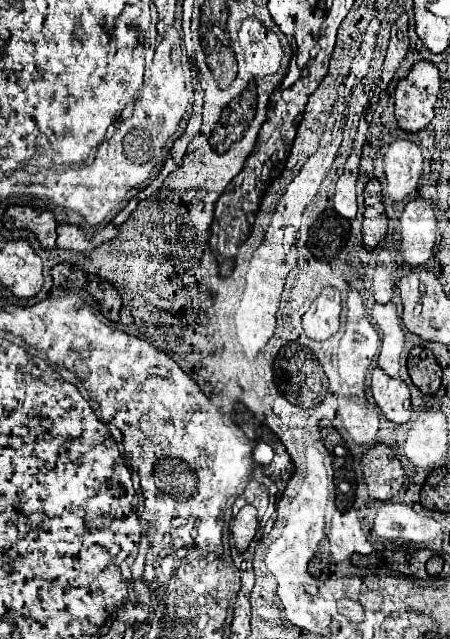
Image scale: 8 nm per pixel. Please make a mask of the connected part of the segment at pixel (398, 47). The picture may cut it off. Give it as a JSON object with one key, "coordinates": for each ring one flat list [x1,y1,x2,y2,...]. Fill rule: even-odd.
{"coordinates":[[396,19,390,27,390,41,386,51,386,67,398,67,408,51,408,19]]}

